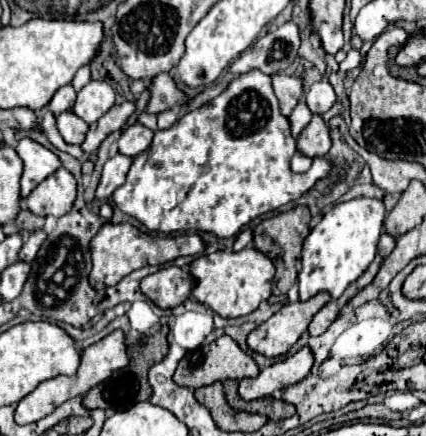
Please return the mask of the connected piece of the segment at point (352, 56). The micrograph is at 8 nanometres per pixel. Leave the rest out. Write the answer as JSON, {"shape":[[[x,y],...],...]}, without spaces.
{"shape":[[[351,48],[347,53],[346,59],[340,63],[339,70],[343,73],[347,73],[358,67],[361,64],[361,61],[362,58],[359,50]]]}

